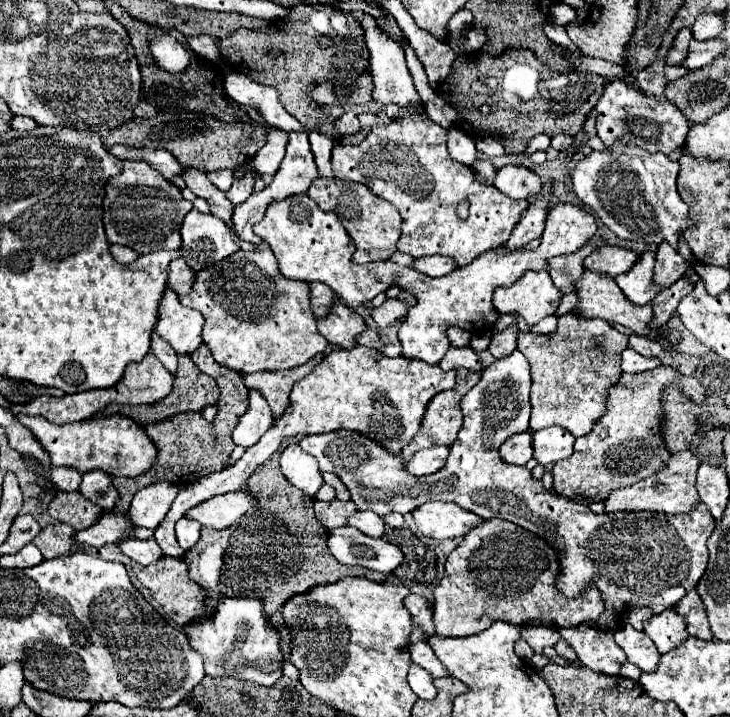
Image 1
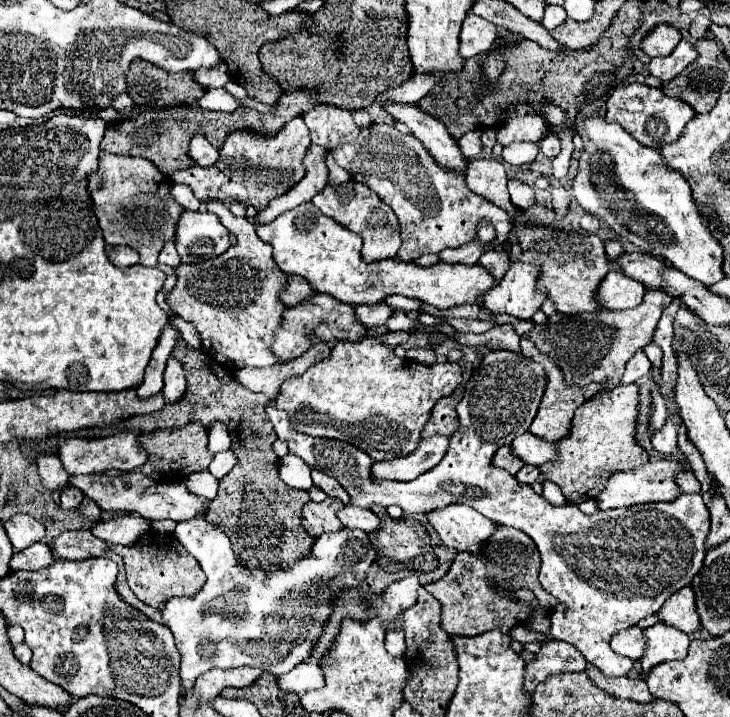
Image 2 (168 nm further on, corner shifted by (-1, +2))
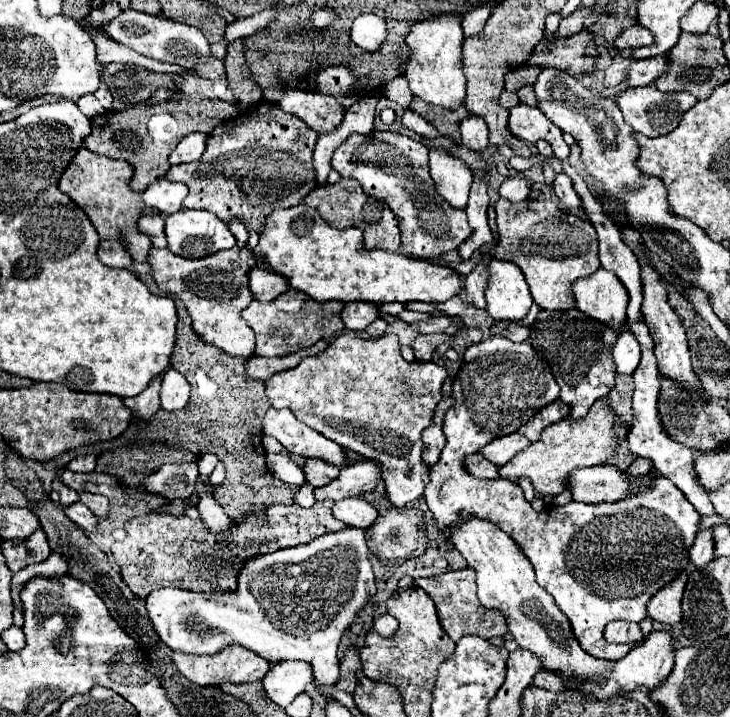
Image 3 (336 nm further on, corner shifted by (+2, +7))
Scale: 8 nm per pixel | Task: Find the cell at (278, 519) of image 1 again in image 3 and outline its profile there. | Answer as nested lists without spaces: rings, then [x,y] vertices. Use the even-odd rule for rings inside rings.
[[[175,299],[175,305],[177,305],[177,313],[179,313],[179,323],[177,323],[177,343],[175,343],[171,367],[175,371],[179,371],[183,377],[187,377],[187,381],[191,385],[189,403],[181,411],[159,409],[147,425],[131,423],[129,429],[117,439],[117,447],[119,445],[167,443],[167,445],[173,445],[179,449],[189,449],[195,455],[197,453],[199,455],[215,453],[219,457],[219,461],[225,465],[225,481],[219,487],[215,487],[213,497],[223,507],[225,515],[229,515],[231,521],[239,521],[241,517],[245,517],[249,513],[249,509],[257,509],[263,505],[271,505],[271,503],[291,505],[297,489],[293,485],[287,485],[287,483],[279,481],[277,477],[273,477],[265,467],[265,449],[261,445],[261,437],[263,437],[261,425],[263,425],[265,411],[271,407],[271,403],[265,395],[265,383],[259,379],[247,379],[247,375],[243,375],[243,371],[247,367],[247,359],[235,359],[235,357],[227,355],[225,351],[219,351],[217,347],[203,343],[203,339],[199,339],[199,335],[195,335],[195,331],[191,327],[191,317],[187,315],[187,309],[183,307],[183,303],[179,303],[179,299]]]

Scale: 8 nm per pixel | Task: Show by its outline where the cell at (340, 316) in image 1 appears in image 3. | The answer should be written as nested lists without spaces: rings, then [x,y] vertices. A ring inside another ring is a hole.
[[[287,289],[285,293],[281,293],[277,299],[269,303],[253,301],[249,307],[243,309],[243,319],[255,333],[255,355],[283,357],[283,355],[291,355],[295,351],[307,349],[319,339],[339,335],[343,331],[343,321],[339,317],[341,309],[343,309],[343,303],[339,301],[319,303],[301,291]]]

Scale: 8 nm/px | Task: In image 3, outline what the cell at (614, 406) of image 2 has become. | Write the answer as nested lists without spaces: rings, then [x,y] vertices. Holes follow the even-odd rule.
[[[601,397],[591,405],[591,411],[587,417],[579,421],[563,419],[559,423],[549,425],[537,443],[531,443],[527,449],[519,451],[519,455],[515,455],[511,463],[499,467],[499,477],[511,479],[515,483],[521,477],[527,477],[533,483],[533,489],[537,495],[555,497],[567,487],[567,477],[571,475],[573,469],[599,465],[611,457],[617,443],[613,425],[615,425],[615,415],[607,405],[607,397]]]

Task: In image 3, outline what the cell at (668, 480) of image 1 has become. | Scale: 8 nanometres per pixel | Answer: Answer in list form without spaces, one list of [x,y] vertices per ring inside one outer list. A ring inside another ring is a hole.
[[[593,465],[575,469],[567,479],[567,489],[573,495],[573,501],[583,503],[601,503],[601,501],[619,501],[629,495],[633,483],[647,483],[651,475],[637,477],[627,481],[625,473],[611,465]]]

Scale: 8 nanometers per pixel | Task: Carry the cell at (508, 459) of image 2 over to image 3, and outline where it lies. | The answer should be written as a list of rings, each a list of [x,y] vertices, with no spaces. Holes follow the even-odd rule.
[[[473,453],[465,457],[465,467],[469,475],[475,475],[477,479],[495,479],[497,477],[497,467],[489,463],[483,455]]]

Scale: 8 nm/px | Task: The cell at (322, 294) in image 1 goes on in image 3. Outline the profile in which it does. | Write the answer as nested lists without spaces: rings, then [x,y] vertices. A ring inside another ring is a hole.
[[[259,267],[251,269],[249,287],[251,287],[251,293],[255,295],[255,299],[265,301],[265,303],[279,297],[283,291],[289,289],[285,277],[281,277],[277,273],[271,273],[267,269],[259,269]]]

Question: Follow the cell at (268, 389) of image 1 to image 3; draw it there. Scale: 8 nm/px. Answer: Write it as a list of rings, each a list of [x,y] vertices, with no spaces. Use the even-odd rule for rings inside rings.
[[[319,341],[313,347],[307,347],[303,351],[297,351],[293,355],[285,355],[285,357],[267,357],[267,359],[265,357],[251,357],[249,359],[249,365],[247,365],[247,377],[267,381],[271,375],[275,375],[279,371],[297,367],[305,357],[319,355],[321,351],[325,351],[325,347],[327,347],[327,343],[325,341]]]

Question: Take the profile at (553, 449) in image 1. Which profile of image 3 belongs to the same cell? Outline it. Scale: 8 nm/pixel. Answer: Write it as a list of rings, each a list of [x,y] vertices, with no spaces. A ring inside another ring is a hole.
[[[511,433],[507,437],[499,437],[487,445],[483,445],[479,449],[479,453],[483,453],[483,457],[491,463],[497,463],[497,465],[505,465],[509,463],[519,451],[523,451],[525,447],[529,447],[529,439],[523,437],[521,433]]]

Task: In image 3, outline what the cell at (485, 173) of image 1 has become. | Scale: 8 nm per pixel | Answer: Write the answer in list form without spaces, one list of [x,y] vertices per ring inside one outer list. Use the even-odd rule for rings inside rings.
[[[499,199],[495,203],[497,213],[497,245],[487,251],[491,259],[515,263],[529,285],[533,301],[541,309],[563,311],[575,305],[569,287],[585,275],[591,275],[601,267],[597,257],[597,233],[589,221],[569,223],[579,219],[563,211],[553,199],[527,199],[511,203]]]

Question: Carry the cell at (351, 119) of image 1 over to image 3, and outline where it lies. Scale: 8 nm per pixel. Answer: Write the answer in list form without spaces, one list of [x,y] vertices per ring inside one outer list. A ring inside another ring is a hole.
[[[283,85],[283,99],[279,101],[279,107],[285,113],[303,119],[311,129],[319,133],[335,131],[335,127],[343,119],[343,109],[335,97],[305,93],[287,85]]]

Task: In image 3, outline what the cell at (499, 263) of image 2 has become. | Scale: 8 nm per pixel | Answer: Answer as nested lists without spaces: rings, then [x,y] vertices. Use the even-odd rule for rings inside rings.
[[[477,265],[467,277],[465,277],[465,291],[467,299],[475,309],[485,309],[485,297],[483,291],[487,287],[487,267]]]

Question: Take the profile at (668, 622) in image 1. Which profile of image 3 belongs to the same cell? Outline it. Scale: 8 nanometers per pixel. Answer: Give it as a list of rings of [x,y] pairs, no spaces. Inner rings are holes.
[[[469,517],[453,531],[453,545],[477,573],[477,597],[481,605],[487,609],[497,609],[505,617],[509,633],[513,635],[517,645],[537,655],[545,671],[563,675],[563,679],[575,679],[573,689],[583,693],[585,697],[607,701],[613,695],[623,695],[635,691],[637,687],[655,689],[671,673],[675,657],[675,653],[671,651],[673,637],[665,631],[651,631],[645,641],[635,645],[619,661],[595,659],[587,655],[573,635],[569,619],[563,615],[563,611],[559,611],[553,597],[537,585],[529,559],[511,537],[507,537],[489,521]]]

